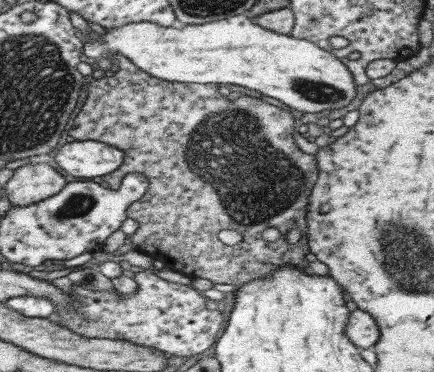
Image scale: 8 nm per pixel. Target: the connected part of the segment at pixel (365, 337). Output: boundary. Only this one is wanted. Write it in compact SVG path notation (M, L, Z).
M357 308L349 312L345 335L360 350L372 348L379 341L380 329L370 313Z

